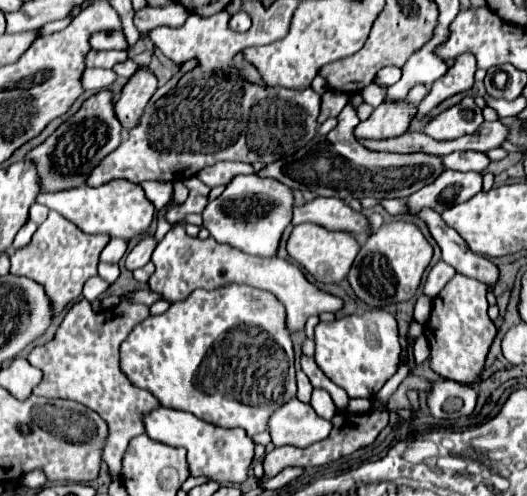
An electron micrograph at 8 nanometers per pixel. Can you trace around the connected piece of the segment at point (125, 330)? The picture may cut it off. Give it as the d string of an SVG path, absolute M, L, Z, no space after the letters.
M87 300L77 302L65 316L59 326L55 338L43 346L35 346L27 360L43 372L41 382L35 386L33 394L43 398L67 398L85 404L93 412L97 412L109 428L109 438L101 450L103 462L119 474L121 458L131 438L143 434L141 414L149 408L157 408L159 402L153 400L153 394L141 390L125 380L119 368L119 346L127 338L127 334L149 316L149 308L145 304L129 304L121 302L101 314L91 310Z

